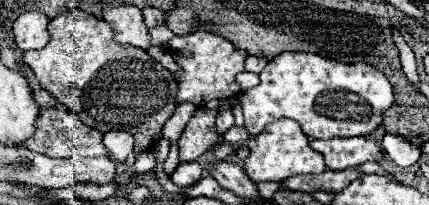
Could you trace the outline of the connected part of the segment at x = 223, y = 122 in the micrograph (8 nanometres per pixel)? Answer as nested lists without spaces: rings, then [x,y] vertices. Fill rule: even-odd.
[[[224,110],[218,114],[218,120],[216,120],[216,128],[220,134],[224,134],[228,128],[234,126],[234,116],[232,116],[232,110]]]

